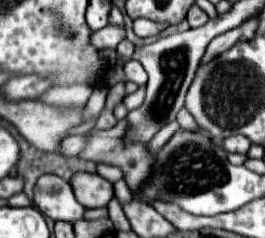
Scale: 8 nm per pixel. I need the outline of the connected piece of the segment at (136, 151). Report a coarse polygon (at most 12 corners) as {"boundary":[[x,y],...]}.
{"boundary":[[129,123],[91,131],[81,159],[115,165],[133,193],[149,181],[147,145],[125,145]]}

